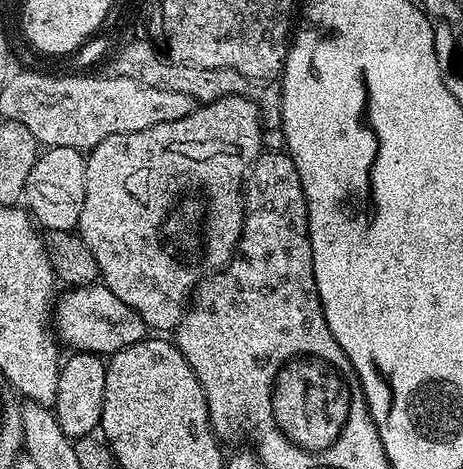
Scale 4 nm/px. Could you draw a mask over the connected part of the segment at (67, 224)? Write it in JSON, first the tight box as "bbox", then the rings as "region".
{"bbox":[22,148,86,232],"region":[[[48,148],[37,155],[34,170],[26,178],[22,200],[41,229],[70,232],[79,225],[82,202],[86,198],[85,159],[85,153],[78,148]]]}

